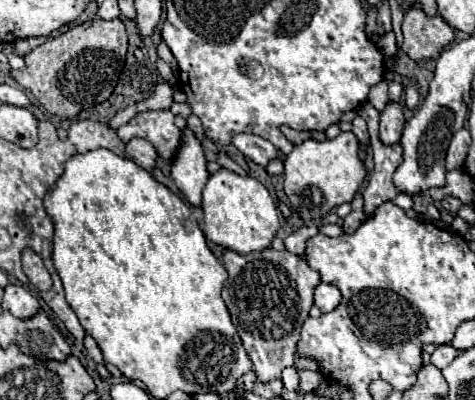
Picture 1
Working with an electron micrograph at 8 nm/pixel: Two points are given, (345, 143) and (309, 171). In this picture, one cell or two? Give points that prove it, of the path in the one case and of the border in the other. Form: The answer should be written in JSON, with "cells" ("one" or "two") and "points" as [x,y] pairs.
{"cells":"one","points":[[325,162]]}

